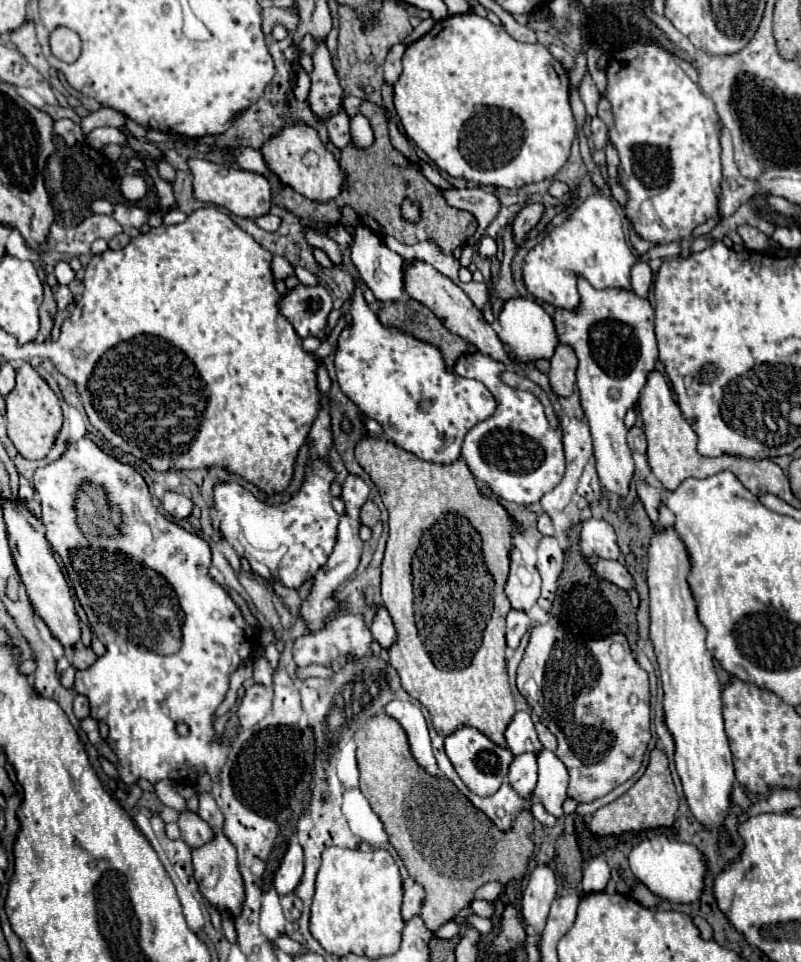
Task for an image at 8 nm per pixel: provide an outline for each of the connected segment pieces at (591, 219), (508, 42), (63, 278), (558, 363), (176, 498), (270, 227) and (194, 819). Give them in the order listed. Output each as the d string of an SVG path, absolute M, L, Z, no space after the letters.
M594 194L572 210L562 224L554 226L542 242L528 250L522 258L522 280L528 294L538 302L574 312L580 306L580 294L576 288L578 276L586 278L596 290L630 290L630 268L634 264L636 258L626 244L622 216L616 204L608 196Z
M460 14L460 16L448 16L440 22L436 22L432 32L424 34L420 40L410 44L404 58L402 58L402 66L404 66L402 76L394 86L396 112L402 120L406 136L430 156L430 160L436 164L438 170L444 170L450 176L460 176L460 178L474 182L474 184L480 184L480 186L496 186L496 188L516 190L526 184L554 178L558 174L558 170L566 164L566 160L570 156L570 146L576 138L576 122L574 122L570 102L568 102L570 80L568 80L568 72L564 70L564 66L558 60L554 60L554 56L550 56L546 46L516 42L504 30L504 26L496 26L488 18L480 18L478 14Z
M58 262L56 264L56 278L58 278L58 284L70 284L74 280L74 270L66 264L66 262Z
M558 344L550 358L550 388L556 396L570 396L576 388L578 358L568 344Z
M166 492L162 506L170 516L180 518L180 520L188 520L188 516L192 512L192 502L186 496L176 494L176 492Z
M266 214L266 216L260 216L256 220L256 224L262 228L262 230L268 230L268 232L276 232L280 228L280 218L274 216L274 214Z
M190 810L180 812L178 826L180 826L180 832L182 832L182 840L190 848L200 848L200 846L214 840L214 830L210 828L210 824L206 824L198 814L194 814Z

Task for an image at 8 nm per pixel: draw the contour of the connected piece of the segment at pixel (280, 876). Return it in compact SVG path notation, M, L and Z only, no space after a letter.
M296 838L290 840L288 852L274 876L274 886L278 890L280 896L290 894L302 880L302 872L304 872L304 854L302 854L302 846L298 844Z

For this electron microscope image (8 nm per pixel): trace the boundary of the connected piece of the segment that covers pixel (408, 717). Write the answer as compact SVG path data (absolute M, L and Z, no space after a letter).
M392 700L386 708L388 708L388 714L394 720L398 720L402 724L402 728L406 730L410 748L412 748L418 764L422 764L422 768L426 768L432 776L436 776L438 766L436 766L436 758L430 748L428 726L426 726L426 720L424 720L420 708L410 702L400 702L400 700Z

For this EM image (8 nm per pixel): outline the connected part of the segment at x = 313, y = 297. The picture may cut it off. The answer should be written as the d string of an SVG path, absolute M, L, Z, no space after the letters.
M298 284L280 302L280 312L290 320L300 338L316 336L318 340L324 340L324 328L330 310L332 298L324 286L310 288Z

